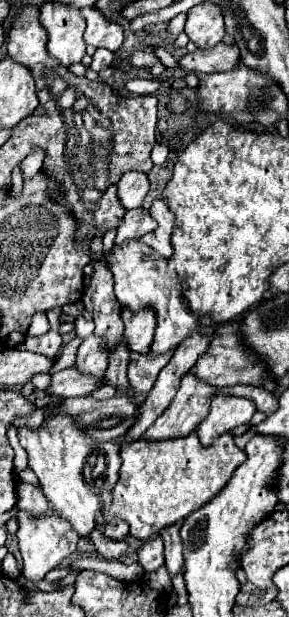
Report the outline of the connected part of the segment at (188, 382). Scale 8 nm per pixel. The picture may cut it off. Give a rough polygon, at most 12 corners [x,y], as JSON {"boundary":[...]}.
{"boundary":[[193,373],[143,435],[147,441],[187,437],[207,415],[215,387]]}

